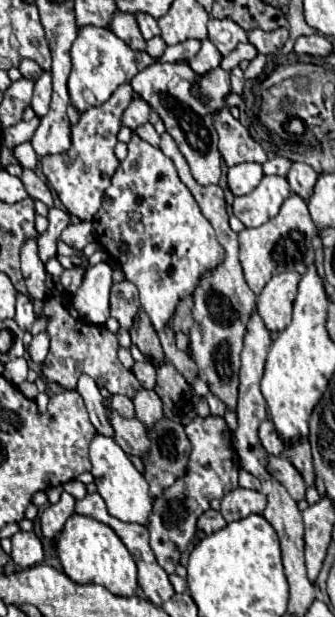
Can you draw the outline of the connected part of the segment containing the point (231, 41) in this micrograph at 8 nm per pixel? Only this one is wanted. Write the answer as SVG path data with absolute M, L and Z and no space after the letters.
M230 17L210 19L208 21L208 39L216 45L216 49L222 55L228 55L238 43L248 43L246 31Z

